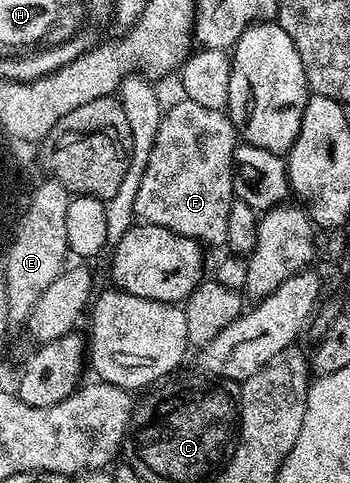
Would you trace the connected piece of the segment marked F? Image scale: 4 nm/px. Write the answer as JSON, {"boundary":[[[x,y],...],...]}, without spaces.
{"boundary":[[[182,97],[179,103],[165,108],[160,129],[154,138],[152,153],[148,165],[137,180],[138,188],[134,191],[134,211],[141,222],[160,225],[172,229],[189,239],[196,239],[203,245],[226,242],[228,213],[236,202],[234,198],[234,148],[239,146],[240,136],[234,130],[234,122],[226,111],[204,109],[196,101]]]}

